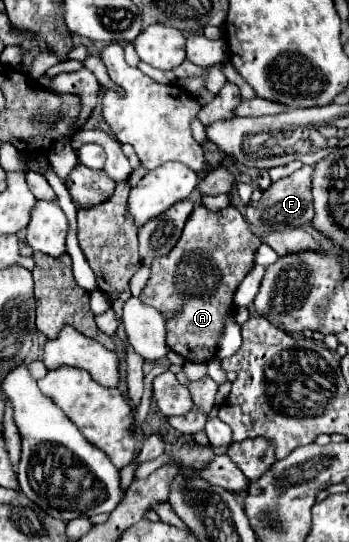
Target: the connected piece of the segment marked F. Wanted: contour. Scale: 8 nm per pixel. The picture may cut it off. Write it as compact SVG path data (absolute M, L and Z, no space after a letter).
M304 165L294 175L272 183L272 187L262 195L260 201L250 203L246 207L246 221L252 225L252 229L254 231L288 231L312 221L314 217L312 173L314 173L314 165Z

